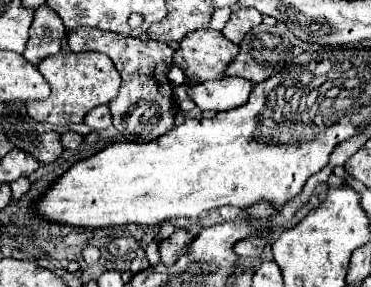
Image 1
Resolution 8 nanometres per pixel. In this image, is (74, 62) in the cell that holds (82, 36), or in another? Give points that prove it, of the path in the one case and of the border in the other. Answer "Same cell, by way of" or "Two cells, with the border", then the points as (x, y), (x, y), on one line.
Two cells, with the border (72, 52), (99, 52), (104, 53), (111, 59), (112, 64), (115, 65), (115, 69), (117, 69), (121, 76), (121, 86), (117, 98), (108, 104)

